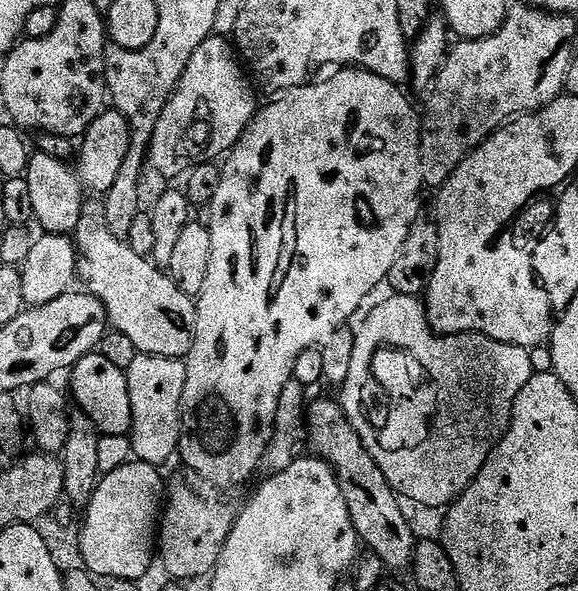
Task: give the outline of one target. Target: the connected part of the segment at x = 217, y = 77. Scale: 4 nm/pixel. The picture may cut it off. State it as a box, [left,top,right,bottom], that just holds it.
[150,34,257,177]

